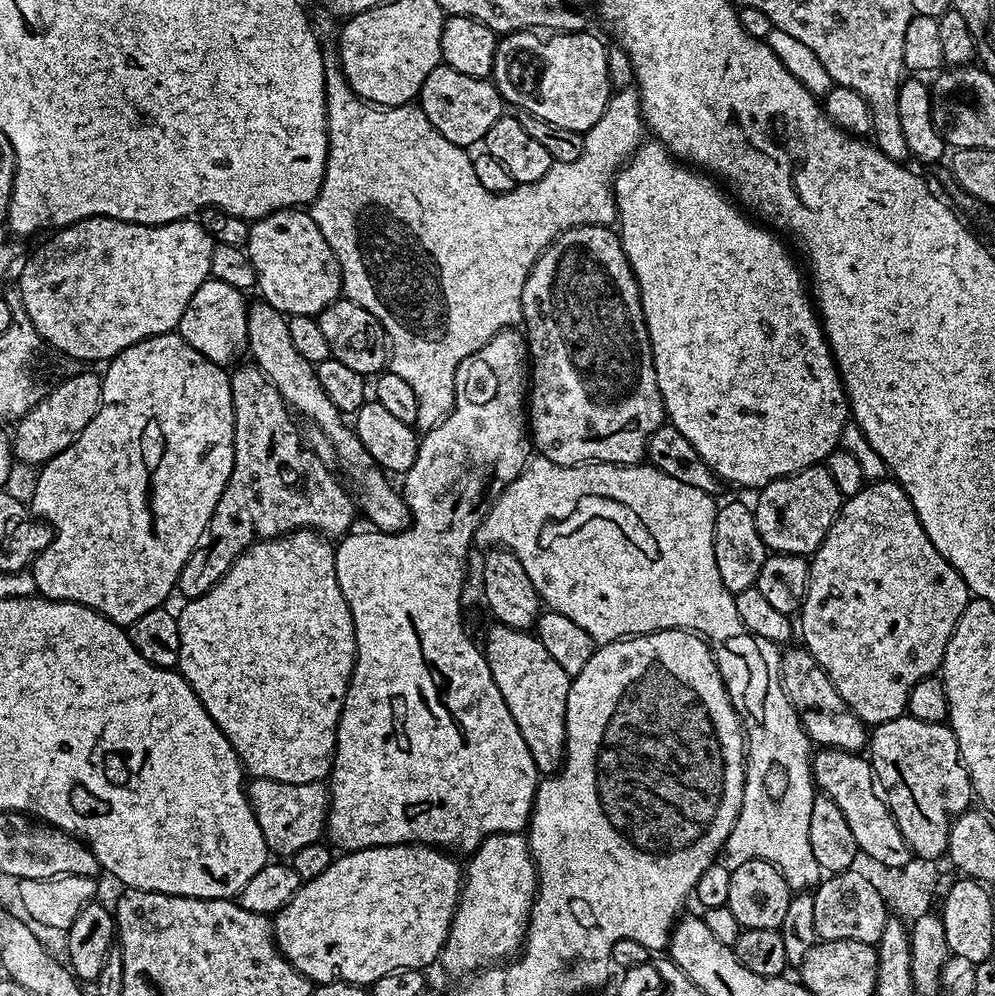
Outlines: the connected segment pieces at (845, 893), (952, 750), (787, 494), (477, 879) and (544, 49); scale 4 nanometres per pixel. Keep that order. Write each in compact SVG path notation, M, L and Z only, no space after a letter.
M850 871L831 873L814 889L814 926L821 941L849 939L875 946L882 938L889 916L890 911L873 883Z
M905 714L885 724L875 725L870 732L871 748L872 775L888 806L888 813L894 818L898 830L902 830L902 838L906 838L913 853L925 861L943 857L948 850L947 838L953 820L967 811L974 800L972 783L960 760L958 742L951 727L947 723L922 722Z
M823 463L812 464L808 468L798 470L789 476L771 480L770 483L759 489L755 496L756 525L765 549L769 553L781 552L782 554L794 554L805 558L811 557L812 553L818 550L818 546L826 538L830 526L836 521L836 515L840 513L842 503L838 486L834 486L834 478L830 478L830 470Z
M495 832L493 836L488 836L480 844L475 852L471 853L469 864L466 864L466 871L462 876L462 887L460 889L460 900L456 903L456 913L452 919L452 925L448 931L448 937L444 943L444 949L440 951L439 963L444 964L444 968L452 976L464 976L475 974L493 964L499 964L515 957L521 951L524 943L524 934L528 931L528 913L532 911L532 899L536 897L536 863L532 860L532 851L528 848L527 835L519 832Z
M525 30L522 32L510 32L501 35L496 41L496 49L494 50L494 64L492 66L491 81L496 85L496 89L500 91L500 96L503 98L505 105L512 104L521 113L529 116L536 116L540 120L546 122L554 122L554 126L566 126L566 130L574 130L575 132L588 132L590 126L594 126L594 122L598 122L598 118L602 118L602 114L608 108L608 99L613 94L613 86L608 77L606 70L606 58L608 57L608 48L596 36L591 36L591 31L585 30L582 32L557 32L555 34L541 34L536 30Z

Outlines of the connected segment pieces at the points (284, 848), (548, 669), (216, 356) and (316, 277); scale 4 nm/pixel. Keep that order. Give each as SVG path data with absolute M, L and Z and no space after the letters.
M258 777L247 781L248 802L258 818L262 838L266 838L269 853L280 858L292 858L296 852L311 843L318 843L328 823L328 786L324 782L274 782Z
M491 623L482 642L482 651L491 676L519 733L529 747L537 771L544 776L559 771L564 757L566 698L571 677L546 651L546 646L529 631L518 631L505 624Z
M211 278L204 280L202 286L194 290L194 298L190 298L182 314L178 335L190 346L194 346L198 354L210 358L210 362L221 366L235 365L241 359L239 356L245 355L248 347L249 301L244 300L244 296L241 289L226 286L226 282Z
M299 207L281 208L255 221L246 247L250 262L254 262L256 288L264 295L261 296L263 303L274 306L277 314L288 318L294 315L316 318L331 303L341 299L344 283L338 258L307 211Z

